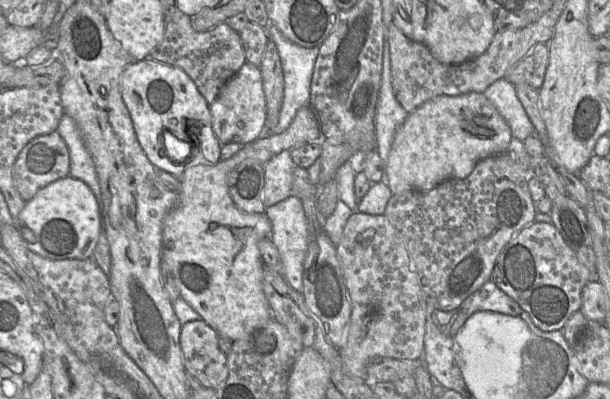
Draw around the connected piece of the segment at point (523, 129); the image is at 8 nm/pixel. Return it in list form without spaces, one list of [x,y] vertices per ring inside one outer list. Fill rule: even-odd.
[[[501,78],[492,83],[483,94],[509,125],[512,137],[524,141],[534,131],[534,126],[517,97],[514,84]]]

